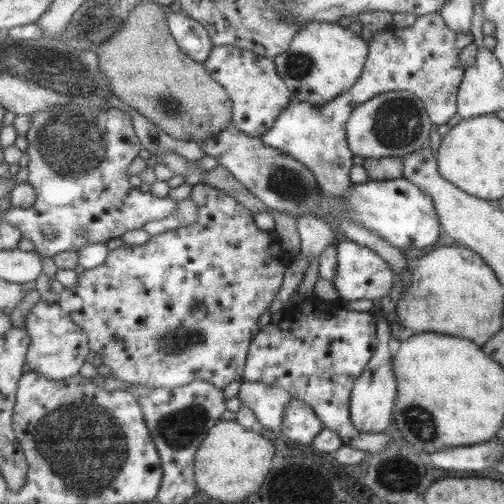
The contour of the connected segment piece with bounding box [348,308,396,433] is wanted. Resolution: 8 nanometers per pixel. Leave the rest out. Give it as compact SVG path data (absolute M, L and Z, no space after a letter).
M373 310L376 322L376 347L367 361L363 372L354 380L348 404L351 426L359 432L383 433L392 417L392 408L396 395L396 382L391 372L390 360L394 351L387 321L381 316L381 310Z

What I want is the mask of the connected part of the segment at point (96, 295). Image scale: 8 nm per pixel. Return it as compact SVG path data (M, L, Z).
M201 182L192 185L189 199L195 201L198 216L193 224L166 230L158 235L150 235L147 242L142 245L123 244L109 250L105 260L99 266L84 269L81 274L76 276L73 284L64 287L57 295L57 303L61 312L82 329L86 334L89 350L101 360L103 366L109 368L110 377L121 383L171 388L183 386L193 381L205 381L223 389L230 382L241 380L249 343L260 328L257 325L259 315L269 307L271 300L278 294L284 270L292 259L281 248L275 233L259 230L252 219L252 212L240 205L232 196L227 196L223 191L211 188Z

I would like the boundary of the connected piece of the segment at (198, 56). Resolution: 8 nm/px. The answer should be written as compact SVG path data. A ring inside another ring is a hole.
M165 11L165 24L168 25L173 41L183 55L201 63L211 52L214 45L211 43L205 27L192 20L185 13Z

